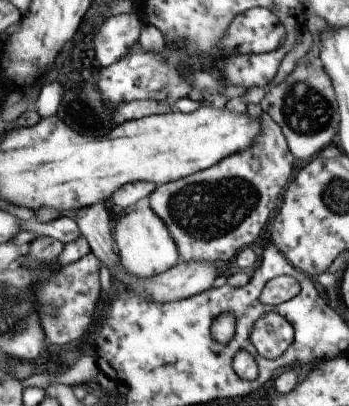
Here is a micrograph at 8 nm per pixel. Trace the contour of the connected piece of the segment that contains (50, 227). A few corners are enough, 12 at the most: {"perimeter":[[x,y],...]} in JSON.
{"perimeter":[[63,216],[47,223],[23,220],[23,232],[64,244],[82,236],[79,224]]}

